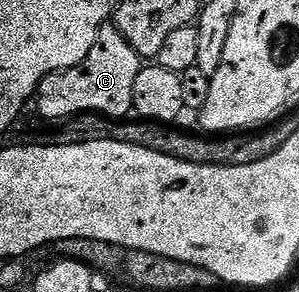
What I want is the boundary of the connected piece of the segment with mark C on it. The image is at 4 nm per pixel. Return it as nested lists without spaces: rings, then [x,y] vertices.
[[[113,23],[105,24],[97,35],[97,43],[93,43],[93,51],[85,55],[80,65],[50,73],[39,85],[39,113],[47,117],[43,119],[48,122],[62,121],[78,113],[102,113],[104,117],[126,118],[135,107],[133,83],[137,83],[140,68],[141,58],[137,51],[133,51],[125,35],[121,35]]]

